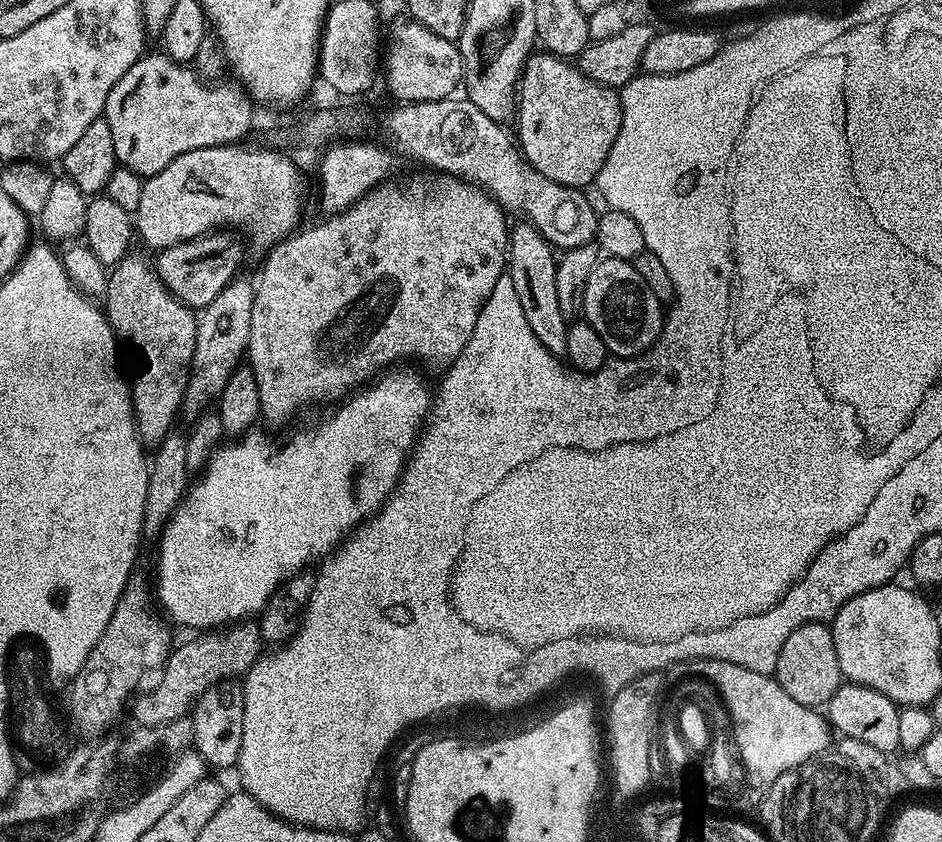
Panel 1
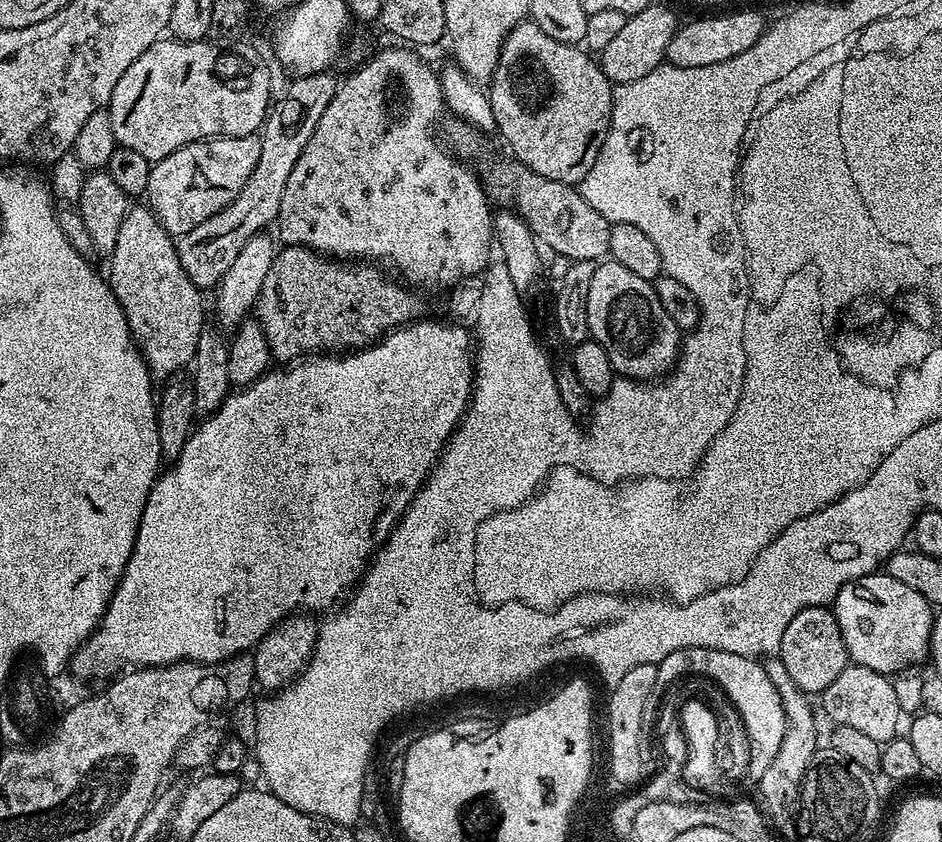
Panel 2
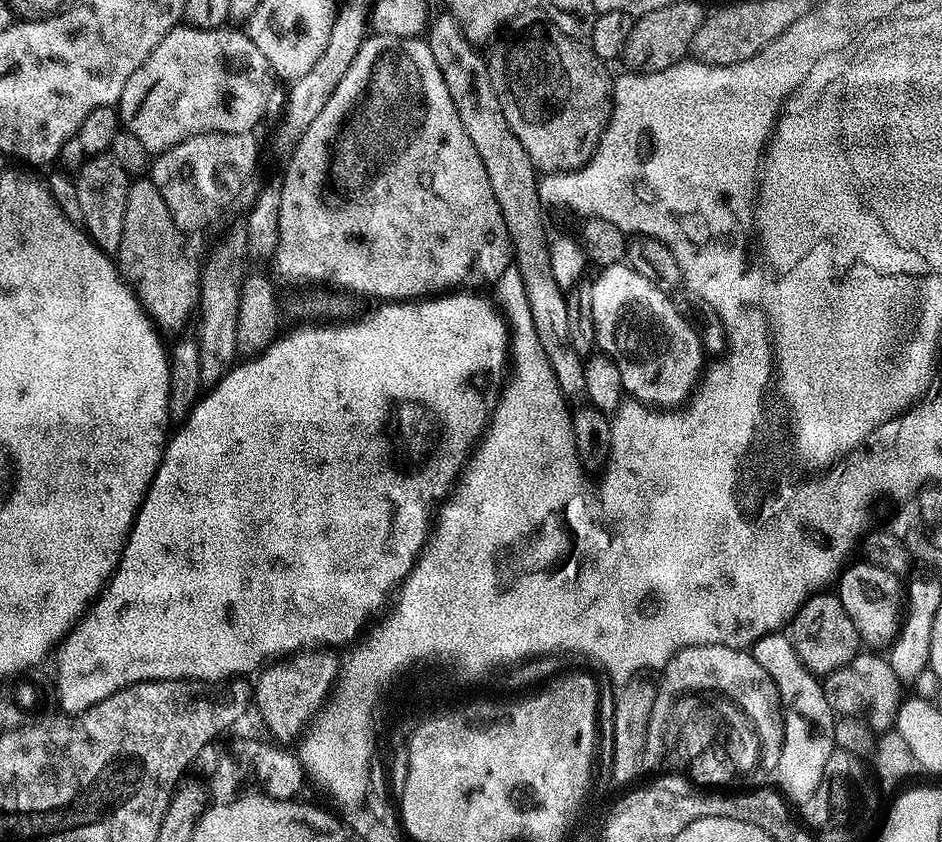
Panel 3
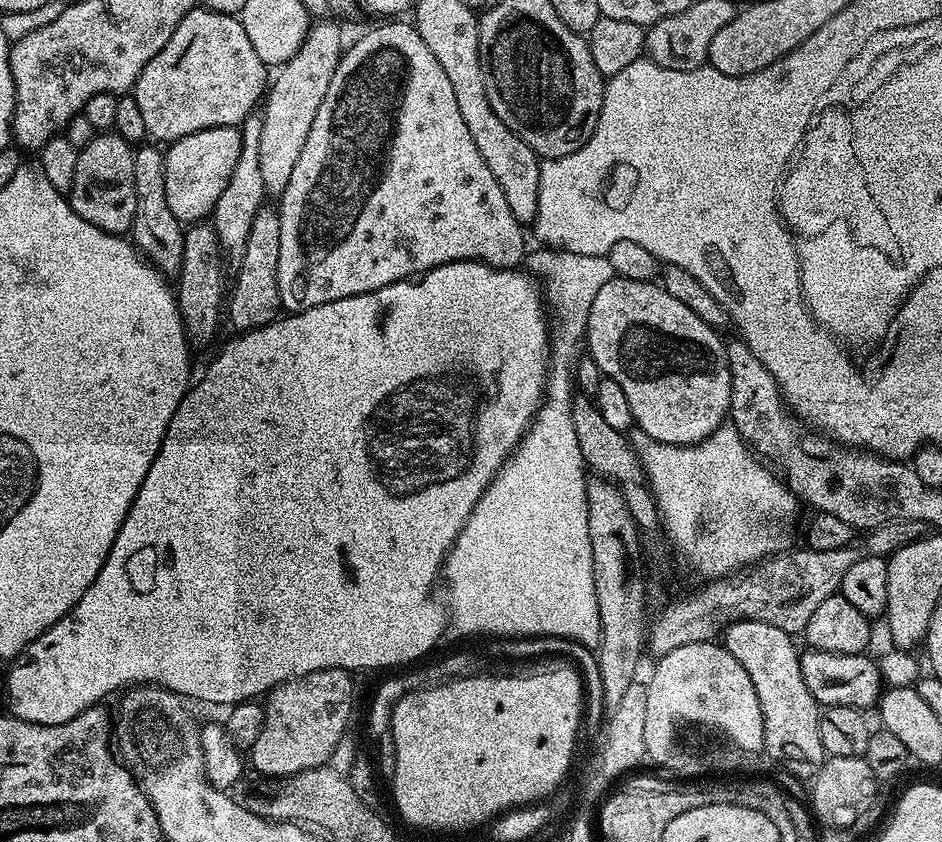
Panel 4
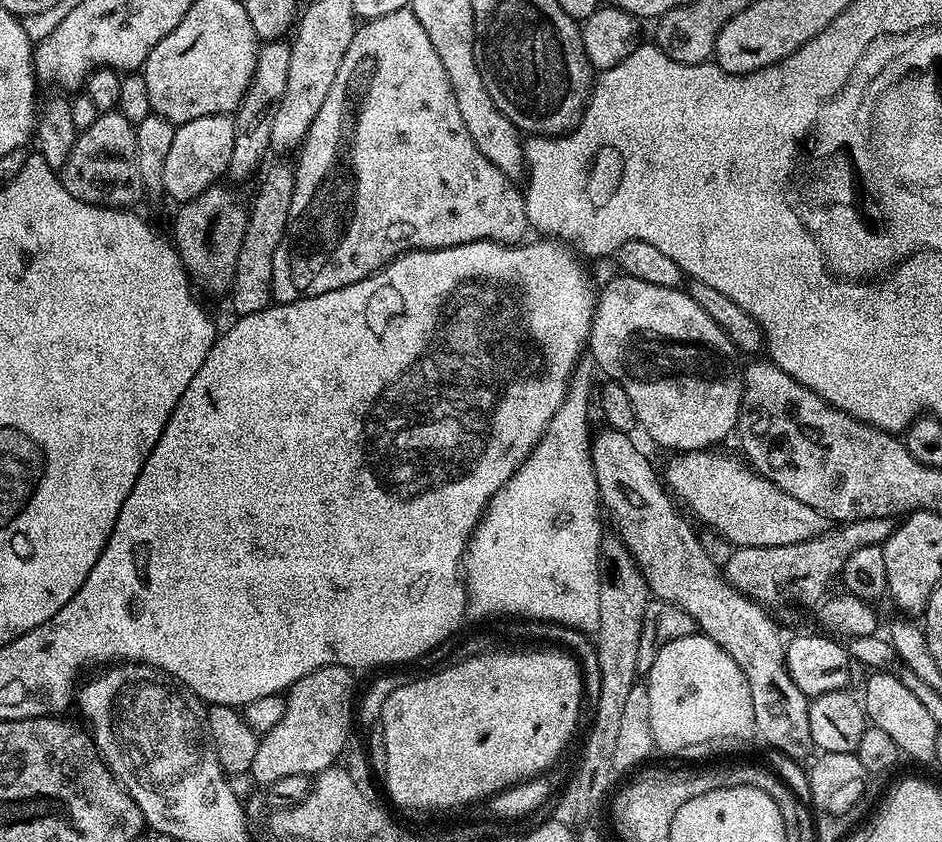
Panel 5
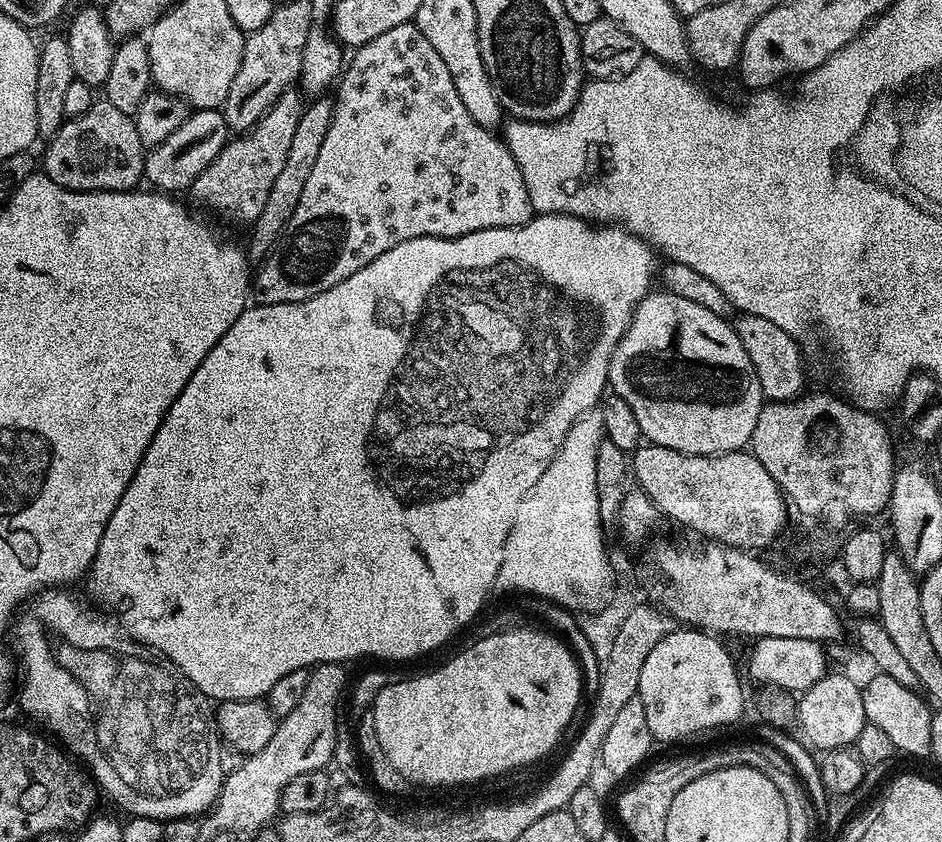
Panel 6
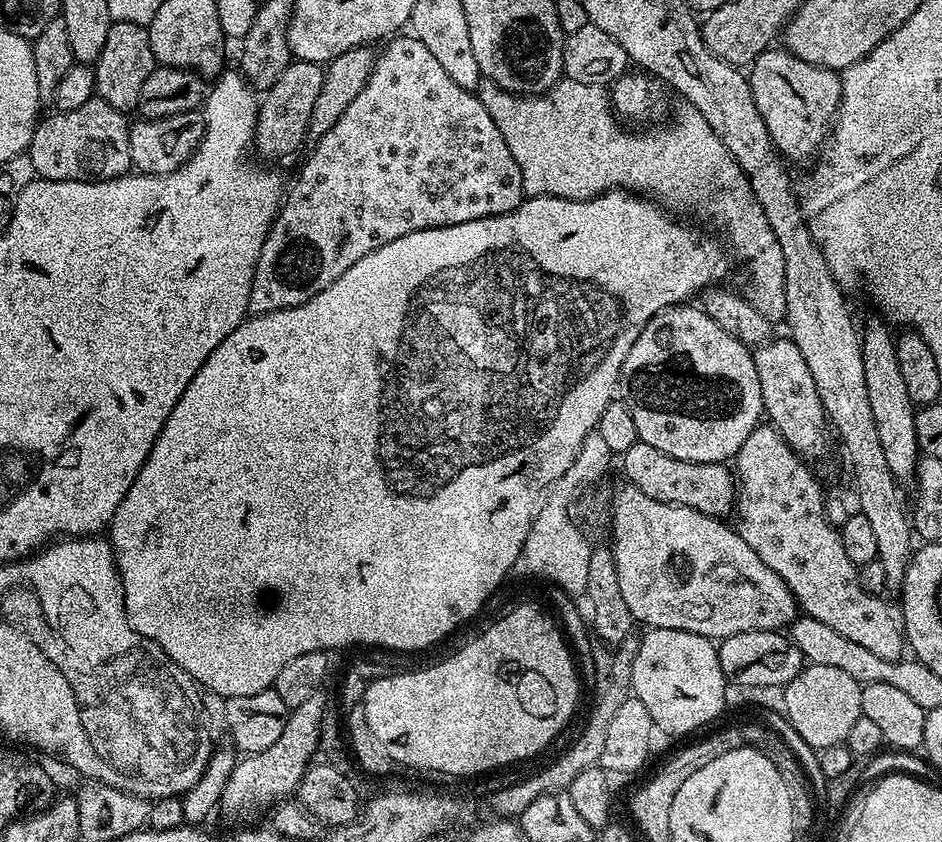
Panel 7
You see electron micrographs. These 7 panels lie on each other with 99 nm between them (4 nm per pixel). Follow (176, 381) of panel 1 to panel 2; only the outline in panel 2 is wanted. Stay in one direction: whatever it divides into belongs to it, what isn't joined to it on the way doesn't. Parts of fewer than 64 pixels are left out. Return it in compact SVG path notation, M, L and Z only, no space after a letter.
M148 206L129 207L126 218L122 218L122 227L118 230L118 243L114 246L111 256L107 257L108 272L106 279L112 293L118 298L122 310L126 314L128 329L148 364L148 370L157 381L164 382L191 365L198 350L198 338L204 333L204 300L202 289L195 285L182 268L177 241L160 224L160 219L152 213Z

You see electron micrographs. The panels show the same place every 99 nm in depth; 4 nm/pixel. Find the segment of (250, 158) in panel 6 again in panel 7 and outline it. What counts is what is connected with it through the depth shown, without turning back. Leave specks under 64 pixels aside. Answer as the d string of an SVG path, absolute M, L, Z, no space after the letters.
M293 59L282 70L282 74L263 93L256 113L256 134L254 152L265 161L276 160L279 156L288 156L303 146L310 126L310 110L314 110L314 101L322 90L324 68L314 62Z

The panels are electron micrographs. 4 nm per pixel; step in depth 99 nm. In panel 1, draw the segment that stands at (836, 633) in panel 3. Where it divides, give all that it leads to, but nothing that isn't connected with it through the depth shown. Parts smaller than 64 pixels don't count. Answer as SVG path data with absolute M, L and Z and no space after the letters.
M810 622L798 626L782 642L782 650L778 650L778 662L774 678L794 698L794 702L802 702L807 708L823 709L834 698L840 689L842 677L838 666L838 650L834 650L832 629L824 622Z

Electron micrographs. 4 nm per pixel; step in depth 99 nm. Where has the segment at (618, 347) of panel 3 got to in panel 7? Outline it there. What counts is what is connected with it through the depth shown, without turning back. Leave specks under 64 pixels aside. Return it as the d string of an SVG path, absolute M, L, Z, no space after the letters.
M691 303L676 304L672 308L664 308L651 322L638 334L638 342L630 346L630 354L626 354L626 362L622 362L620 371L620 387L622 399L628 405L628 409L634 414L634 426L638 426L640 440L654 450L662 450L662 454L670 454L670 458L678 458L686 462L702 462L703 464L722 464L731 461L740 451L742 442L750 438L750 434L761 423L764 416L764 403L762 402L762 386L758 386L758 370L754 366L754 355L738 338L730 338L722 326L714 318L704 313L703 307L691 308Z

